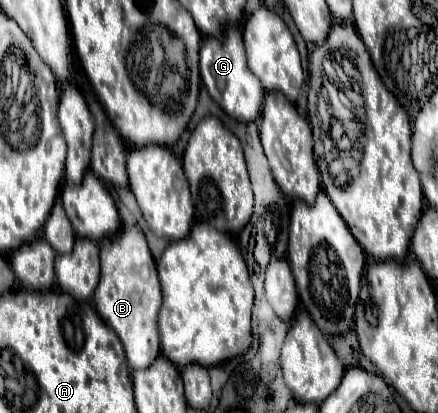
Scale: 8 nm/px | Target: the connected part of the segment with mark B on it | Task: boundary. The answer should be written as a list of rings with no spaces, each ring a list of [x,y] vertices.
[[[136,226],[122,228],[114,242],[100,244],[100,260],[102,276],[94,294],[96,310],[122,340],[128,366],[132,370],[144,370],[150,366],[150,362],[154,362],[154,358],[160,356],[158,328],[154,318],[158,316],[158,306],[162,304],[156,264],[148,250],[144,234]]]

